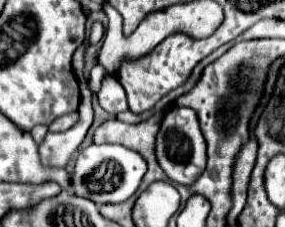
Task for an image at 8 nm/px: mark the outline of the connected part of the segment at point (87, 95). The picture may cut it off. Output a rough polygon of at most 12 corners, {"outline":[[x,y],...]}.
{"outline":[[84,46],[72,66],[80,82],[80,120],[66,132],[48,132],[40,144],[44,166],[64,168],[92,124],[92,92],[82,74]]}

